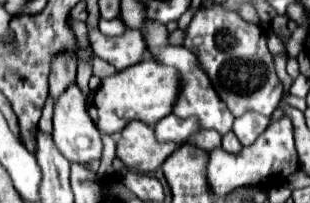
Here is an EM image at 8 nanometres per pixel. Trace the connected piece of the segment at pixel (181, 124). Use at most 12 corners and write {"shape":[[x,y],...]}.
{"shape":[[167,115],[155,125],[159,141],[185,143],[199,131],[191,119]]}

